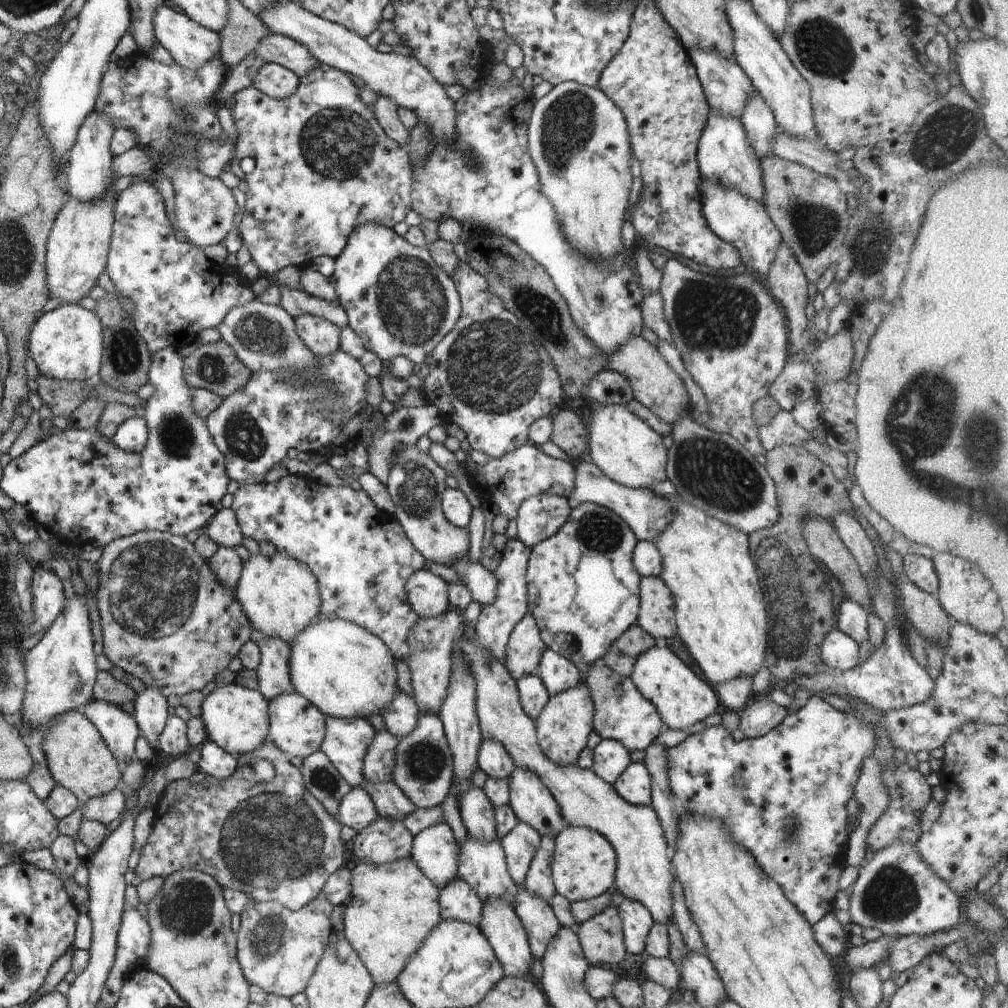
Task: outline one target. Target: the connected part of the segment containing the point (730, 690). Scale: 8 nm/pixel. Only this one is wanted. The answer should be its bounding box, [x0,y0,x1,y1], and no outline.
[714,675,754,712]

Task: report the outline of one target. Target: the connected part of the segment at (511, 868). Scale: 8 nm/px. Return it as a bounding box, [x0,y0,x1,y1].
[500,821,541,885]

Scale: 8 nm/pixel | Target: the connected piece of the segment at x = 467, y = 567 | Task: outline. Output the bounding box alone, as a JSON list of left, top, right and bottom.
[451,553,497,606]

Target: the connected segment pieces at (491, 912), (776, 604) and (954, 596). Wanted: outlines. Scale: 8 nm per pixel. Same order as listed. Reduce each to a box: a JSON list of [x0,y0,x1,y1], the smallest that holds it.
[[478,899,533,977],[749,443,854,684],[932,551,1005,635]]

